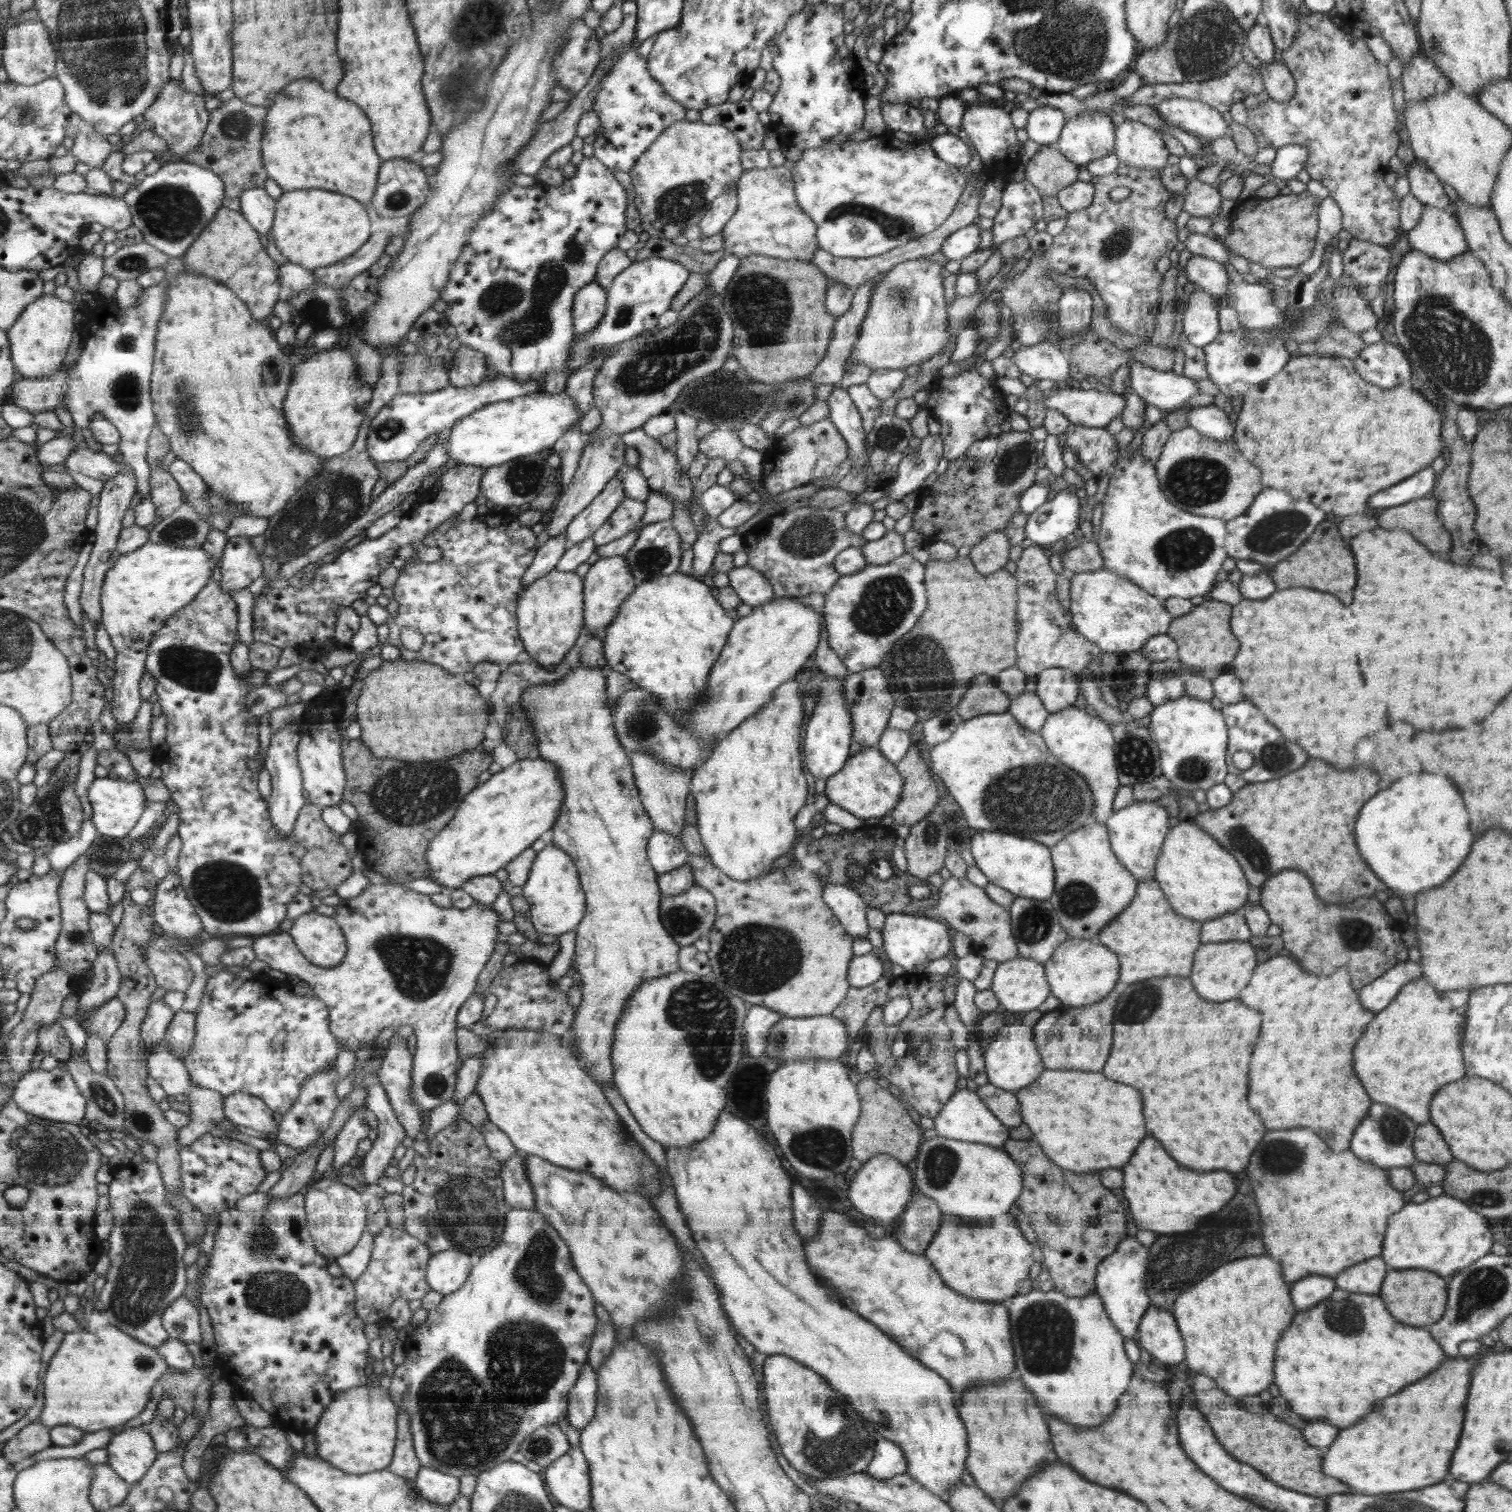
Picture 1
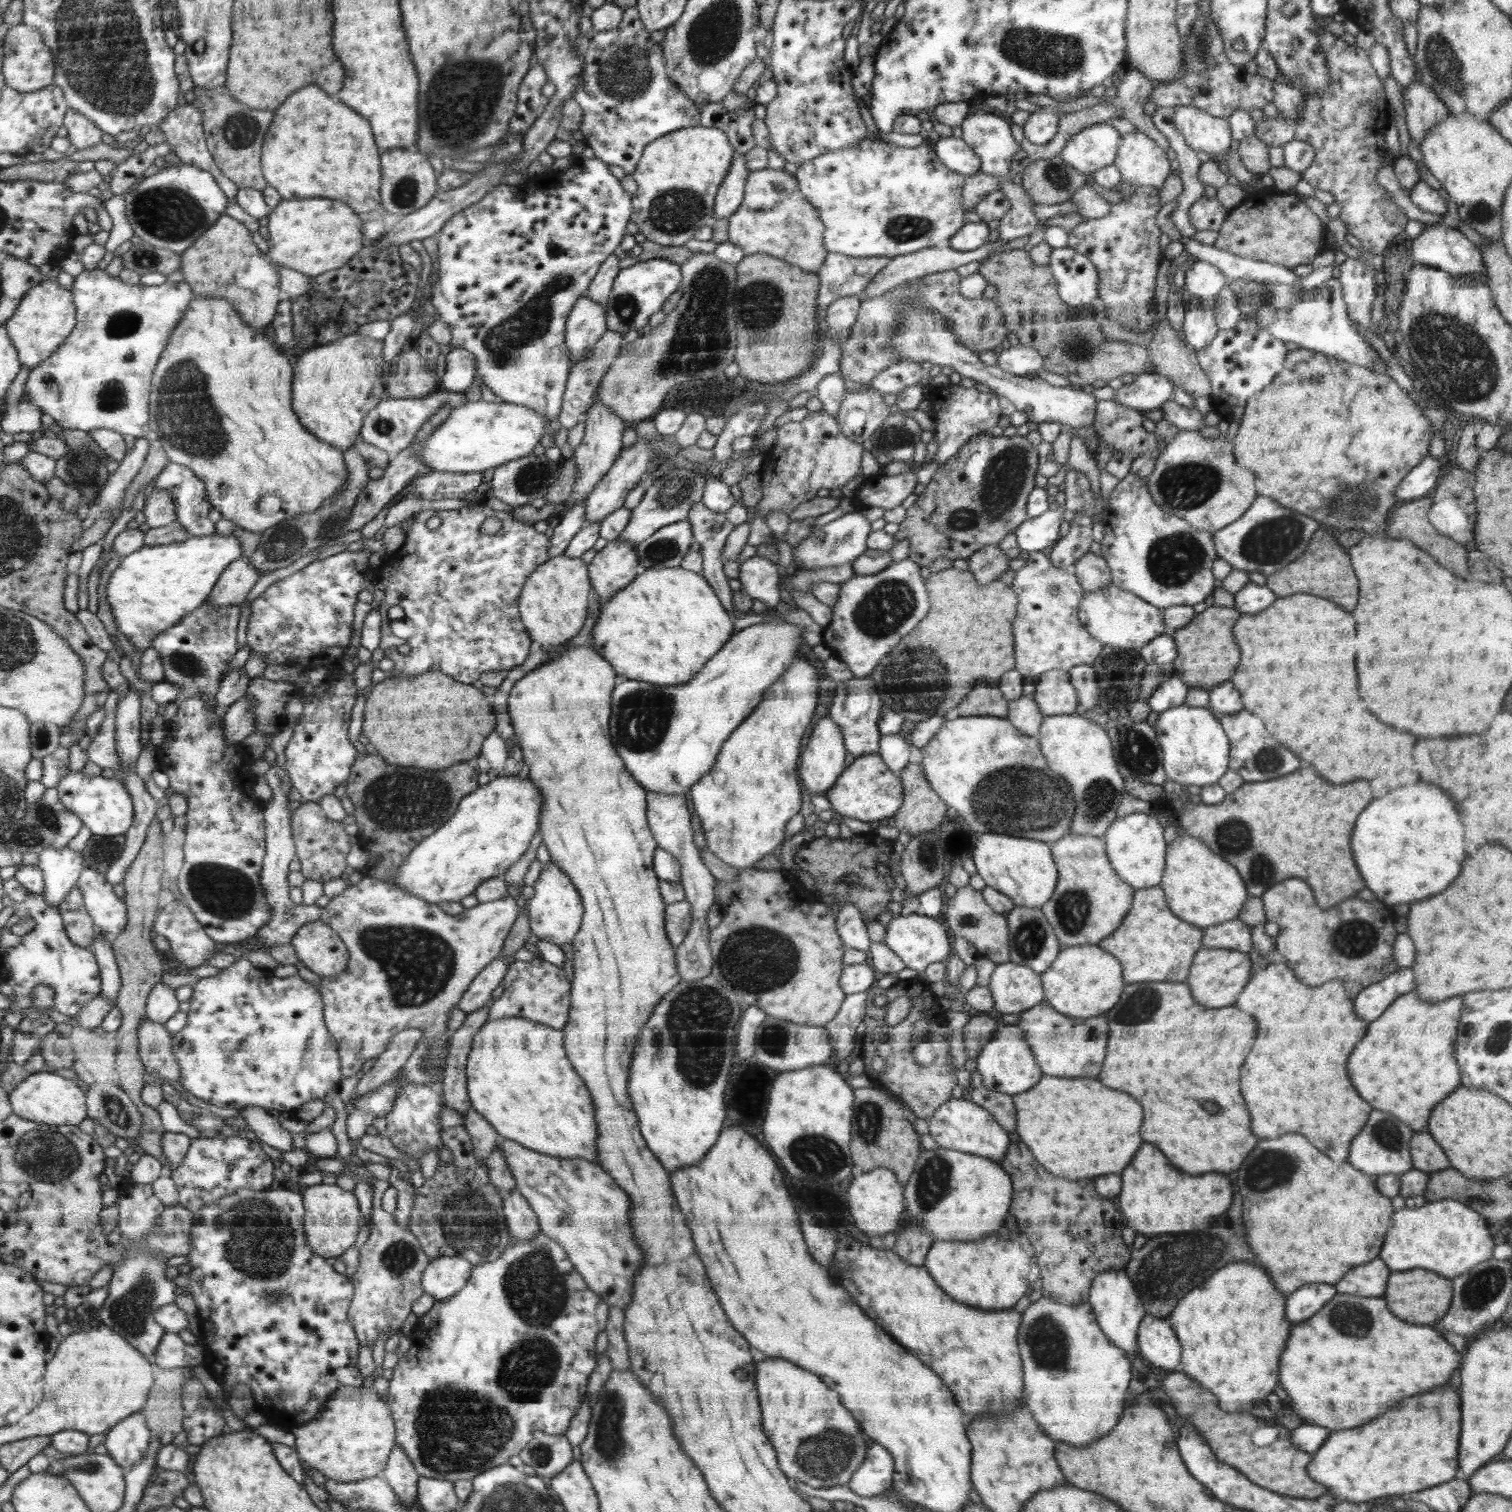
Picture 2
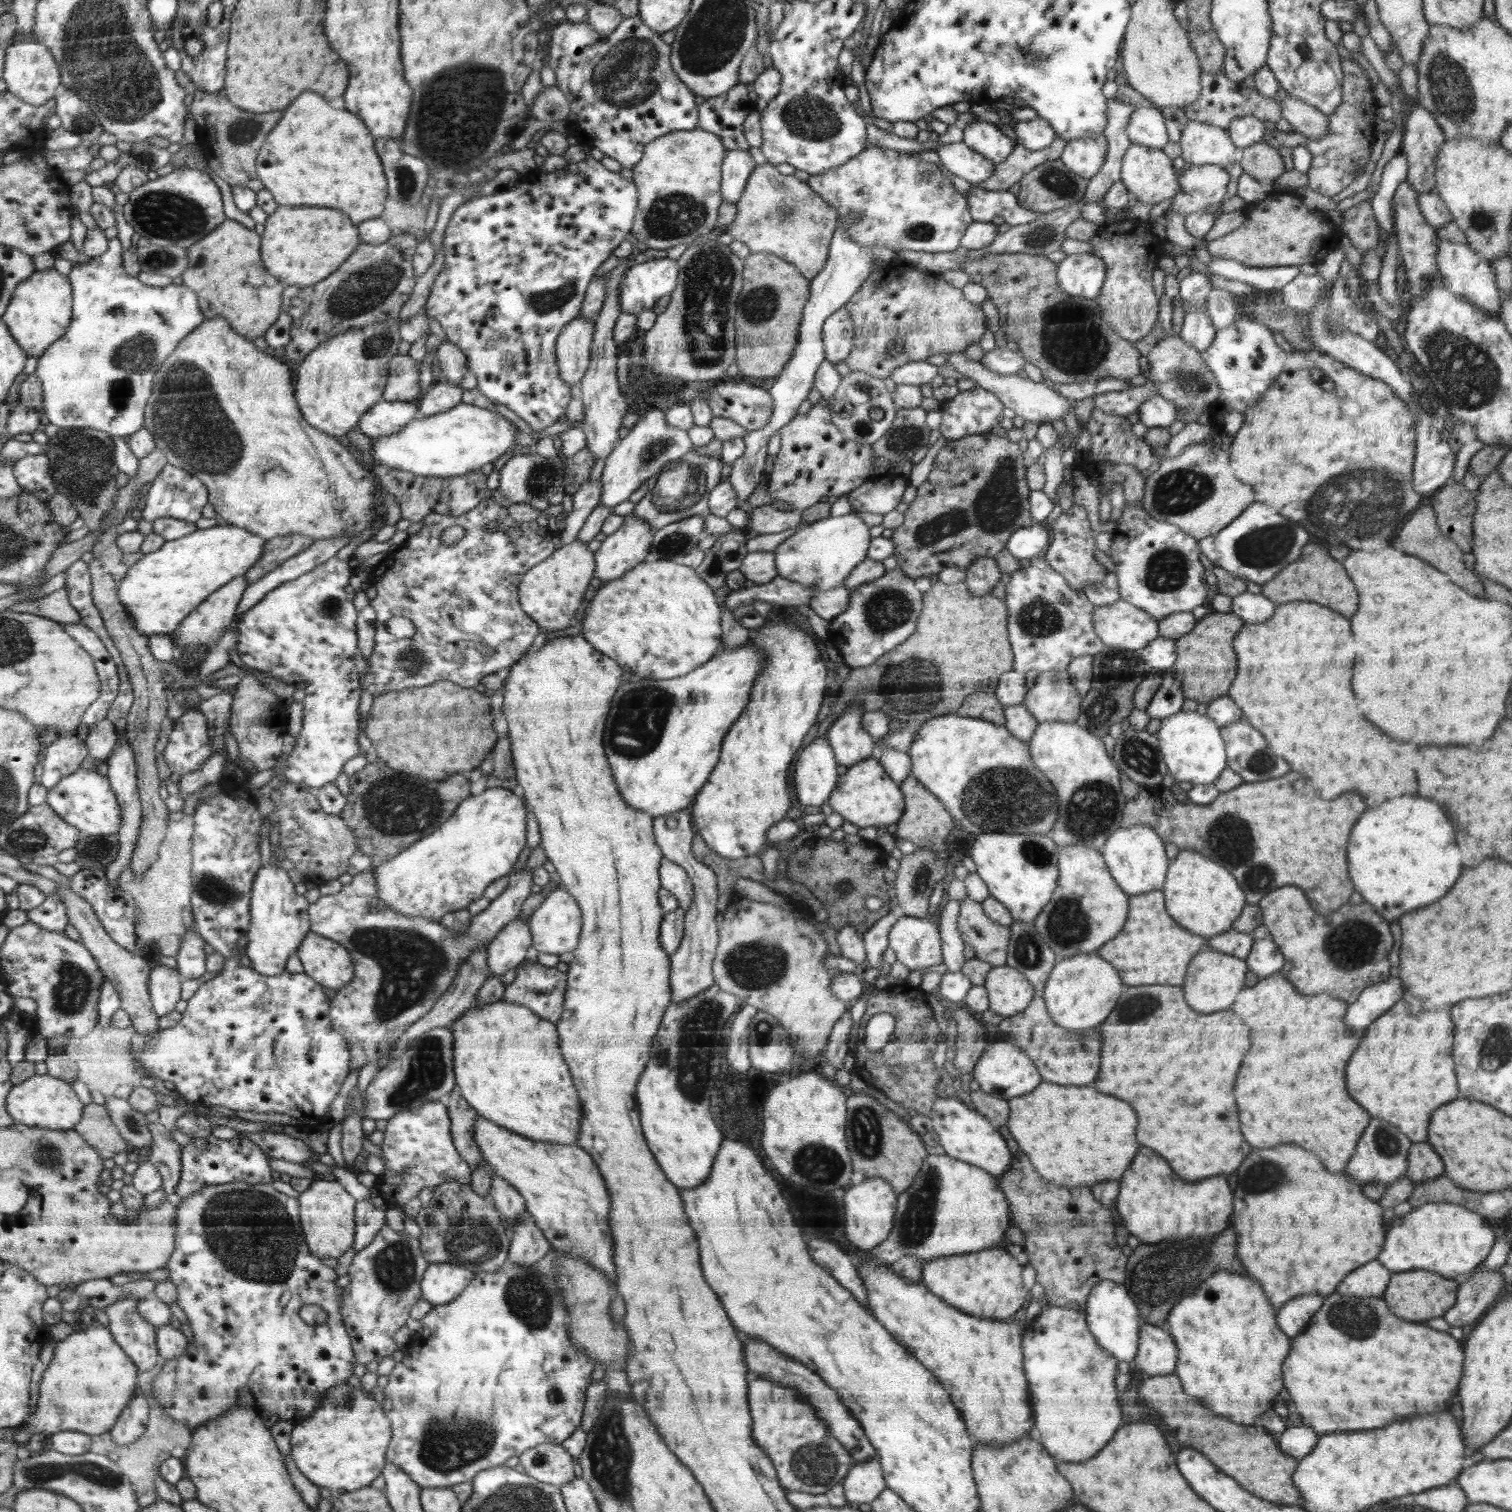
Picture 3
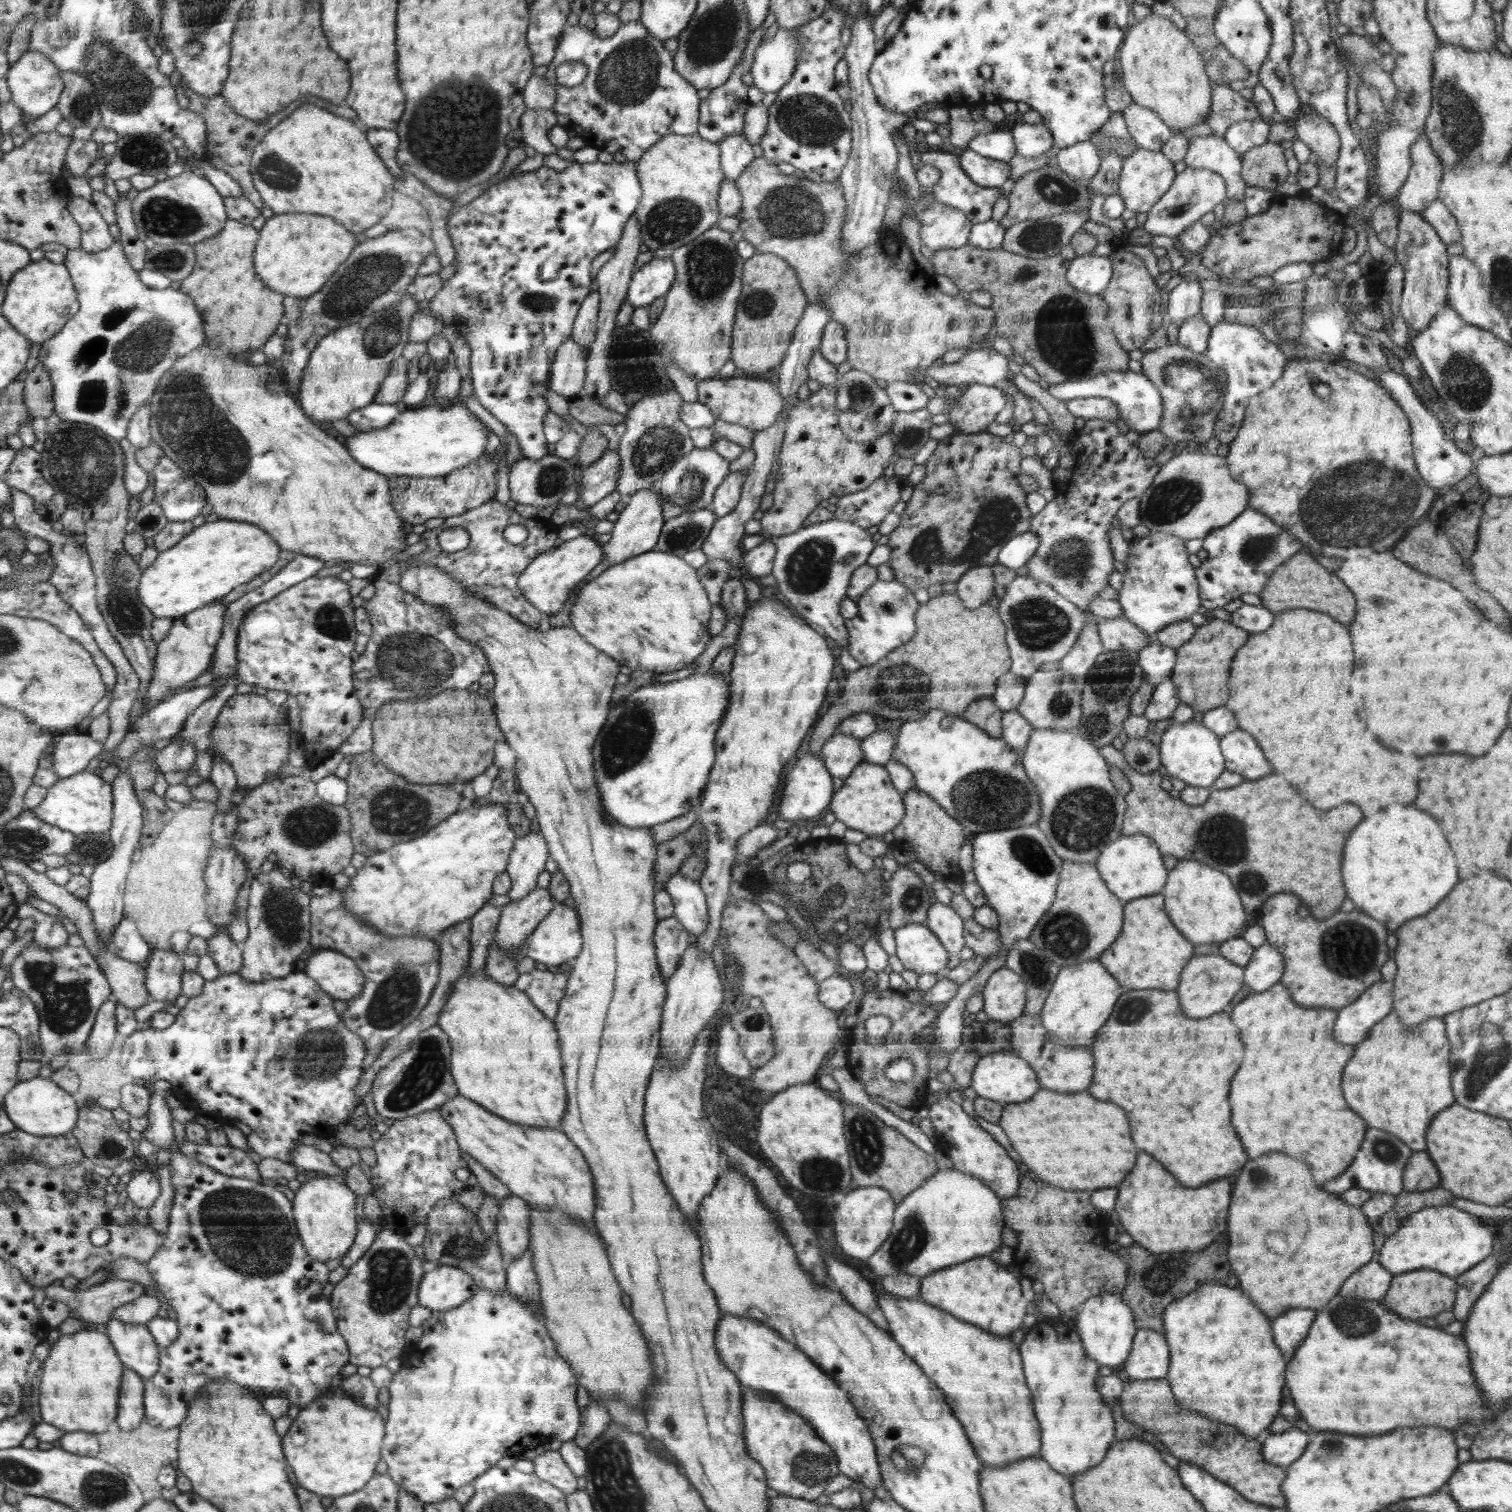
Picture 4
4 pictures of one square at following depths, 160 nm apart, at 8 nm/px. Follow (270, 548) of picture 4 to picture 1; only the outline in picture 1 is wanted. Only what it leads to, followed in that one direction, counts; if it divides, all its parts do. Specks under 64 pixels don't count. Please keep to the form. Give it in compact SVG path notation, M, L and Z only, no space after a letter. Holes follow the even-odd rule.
M148 540L140 548L121 554L105 574L100 592L101 624L117 652L112 662L115 697L111 711L119 732L129 732L130 722L136 718L142 704L140 683L145 676L145 661L149 656L148 647L152 636L164 627L168 618L197 598L200 590L212 579L212 570L217 566L218 562L201 546L186 548ZM132 632L138 632L138 636L134 638Z

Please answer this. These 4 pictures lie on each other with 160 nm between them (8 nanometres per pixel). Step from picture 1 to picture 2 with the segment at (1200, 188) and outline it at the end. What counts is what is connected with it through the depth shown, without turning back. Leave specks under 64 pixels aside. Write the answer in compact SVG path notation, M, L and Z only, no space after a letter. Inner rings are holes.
M1203 196L1189 208L1190 222L1197 230L1219 230L1229 215L1229 210L1220 204L1218 199L1207 199Z

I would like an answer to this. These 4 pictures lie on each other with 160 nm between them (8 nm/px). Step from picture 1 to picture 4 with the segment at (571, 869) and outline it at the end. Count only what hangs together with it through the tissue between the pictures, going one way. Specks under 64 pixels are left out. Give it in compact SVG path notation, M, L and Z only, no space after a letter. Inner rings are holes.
M556 902L551 913L532 931L523 956L547 966L575 959L584 948L579 922L576 907Z

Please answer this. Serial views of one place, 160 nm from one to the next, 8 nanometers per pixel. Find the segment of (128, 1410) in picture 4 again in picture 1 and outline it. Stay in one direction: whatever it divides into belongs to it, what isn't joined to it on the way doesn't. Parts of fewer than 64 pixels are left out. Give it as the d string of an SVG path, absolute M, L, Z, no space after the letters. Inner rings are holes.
M129 1427L116 1433L105 1449L107 1463L130 1486L145 1476L159 1455L152 1435L142 1427Z

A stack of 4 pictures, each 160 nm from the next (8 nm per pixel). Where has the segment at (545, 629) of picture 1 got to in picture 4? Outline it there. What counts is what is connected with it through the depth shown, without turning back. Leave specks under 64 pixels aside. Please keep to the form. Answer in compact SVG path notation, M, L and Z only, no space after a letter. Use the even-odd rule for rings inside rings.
M580 535L563 541L560 546L555 546L538 556L521 574L519 585L524 591L525 598L529 599L534 607L552 616L564 608L576 584L580 584L600 562L602 562L602 548L592 540L592 537Z

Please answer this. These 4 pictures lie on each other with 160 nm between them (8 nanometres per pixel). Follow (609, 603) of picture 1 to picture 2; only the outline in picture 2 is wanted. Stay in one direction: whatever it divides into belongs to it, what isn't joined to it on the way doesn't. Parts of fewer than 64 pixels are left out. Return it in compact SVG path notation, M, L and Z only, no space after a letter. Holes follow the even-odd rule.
M622 539L608 541L587 565L598 602L604 606L637 578L637 545Z

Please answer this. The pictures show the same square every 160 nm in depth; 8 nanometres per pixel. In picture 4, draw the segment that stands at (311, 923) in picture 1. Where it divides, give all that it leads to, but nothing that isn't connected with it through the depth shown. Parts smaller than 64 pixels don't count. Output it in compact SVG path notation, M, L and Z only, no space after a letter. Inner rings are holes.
M311 950L305 973L315 979L333 998L350 1001L365 986L365 975L354 959L341 951Z

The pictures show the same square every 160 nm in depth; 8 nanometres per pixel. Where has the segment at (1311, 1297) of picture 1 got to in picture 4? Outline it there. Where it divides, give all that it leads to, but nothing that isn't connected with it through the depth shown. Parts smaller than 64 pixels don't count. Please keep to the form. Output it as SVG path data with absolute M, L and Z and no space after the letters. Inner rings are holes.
M1294 1308L1272 1322L1274 1342L1282 1350L1286 1362L1290 1362L1290 1358L1296 1354L1300 1342L1304 1342L1314 1318L1316 1318L1314 1310Z

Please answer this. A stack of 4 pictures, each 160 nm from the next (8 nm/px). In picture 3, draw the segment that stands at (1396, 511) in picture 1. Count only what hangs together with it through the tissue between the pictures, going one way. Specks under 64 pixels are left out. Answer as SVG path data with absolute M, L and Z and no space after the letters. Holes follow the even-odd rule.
M1427 500L1422 502L1422 506L1419 506L1410 515L1408 522L1402 526L1402 529L1398 532L1398 538L1394 540L1393 547L1396 548L1396 550L1402 550L1402 552L1406 552L1406 554L1414 554L1414 556L1418 556L1418 558L1422 558L1422 560L1426 562L1430 562L1436 570L1442 570L1444 574L1448 574L1450 580L1452 580L1454 584L1462 586L1468 594L1474 594L1474 596L1482 598L1482 594L1484 594L1482 582L1478 580L1478 577L1470 569L1465 567L1464 561L1462 560L1464 552L1439 529L1435 510Z

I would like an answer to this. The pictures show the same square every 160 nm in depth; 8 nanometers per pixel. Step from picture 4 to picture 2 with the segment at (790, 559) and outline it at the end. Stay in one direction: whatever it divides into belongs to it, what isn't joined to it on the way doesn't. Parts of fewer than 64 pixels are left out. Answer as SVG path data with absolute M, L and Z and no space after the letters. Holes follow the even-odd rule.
M859 511L846 513L816 530L808 540L793 548L793 560L797 560L805 570L826 568L853 562L867 549L867 538L871 533L870 521Z

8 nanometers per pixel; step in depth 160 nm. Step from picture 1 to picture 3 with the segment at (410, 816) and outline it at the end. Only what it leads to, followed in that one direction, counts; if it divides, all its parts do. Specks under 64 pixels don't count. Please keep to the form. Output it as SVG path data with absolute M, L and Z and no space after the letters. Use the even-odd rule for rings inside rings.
M382 760L368 763L350 775L349 780L350 794L347 795L340 815L357 835L358 850L372 859L371 870L396 857L414 842L432 834L454 814L456 806L464 798L471 796L468 778L462 774L454 774L444 782L426 780L424 794L424 778L392 770Z

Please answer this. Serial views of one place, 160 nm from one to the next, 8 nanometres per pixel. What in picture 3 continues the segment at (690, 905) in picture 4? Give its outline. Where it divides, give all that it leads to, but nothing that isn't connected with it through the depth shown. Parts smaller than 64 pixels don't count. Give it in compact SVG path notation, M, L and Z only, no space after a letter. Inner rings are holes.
M665 859L661 866L661 882L666 890L675 895L678 906L682 910L690 908L693 904L694 887L685 867Z

